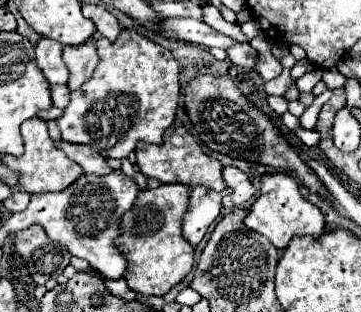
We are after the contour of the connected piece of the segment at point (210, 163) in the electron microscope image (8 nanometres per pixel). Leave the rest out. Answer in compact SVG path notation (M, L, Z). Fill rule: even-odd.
M171 125L163 135L163 145L139 143L137 145L137 165L139 165L139 171L147 179L157 179L159 183L183 183L189 187L203 185L215 191L225 189L225 181L221 175L223 165L217 159L211 159L209 155L205 155L203 149L197 145L197 141L193 139L193 135L183 125Z

